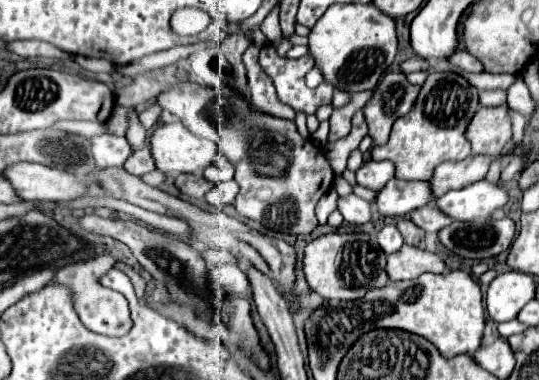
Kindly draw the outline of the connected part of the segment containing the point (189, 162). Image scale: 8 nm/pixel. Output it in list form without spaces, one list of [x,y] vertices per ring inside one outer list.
[[[179,120],[157,126],[151,132],[149,142],[155,166],[165,174],[203,172],[217,154],[213,142],[199,140]]]

